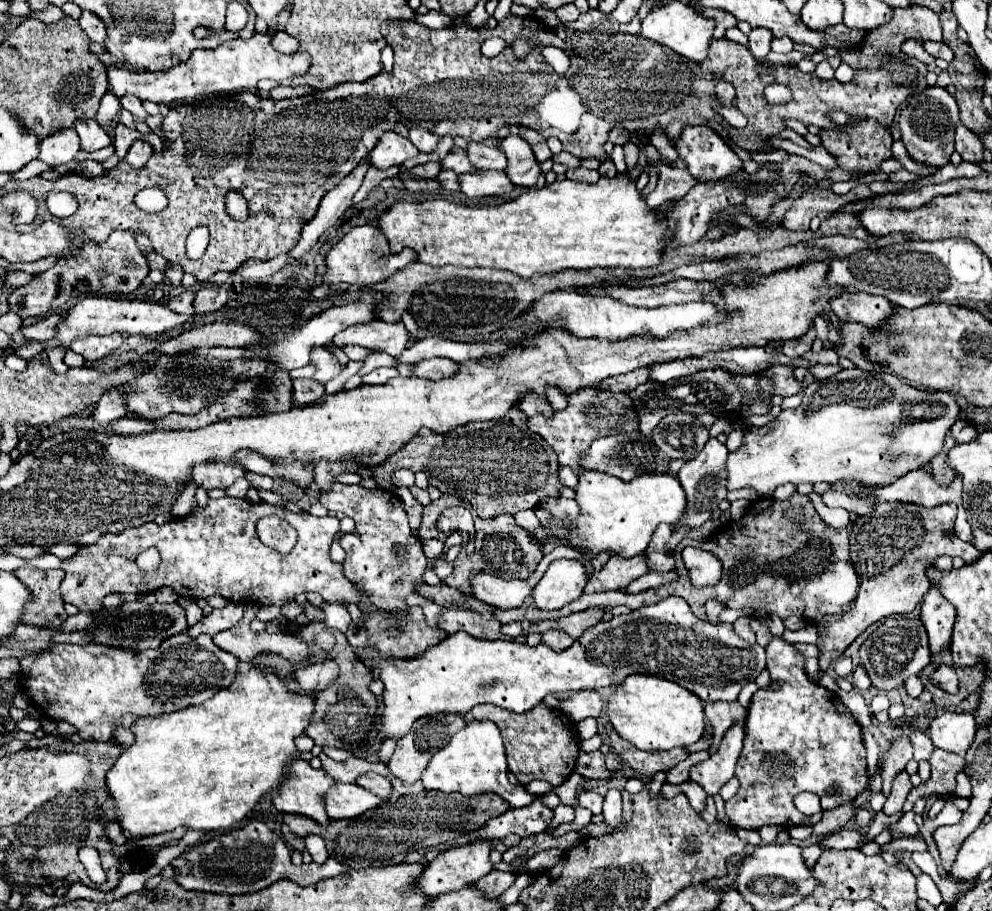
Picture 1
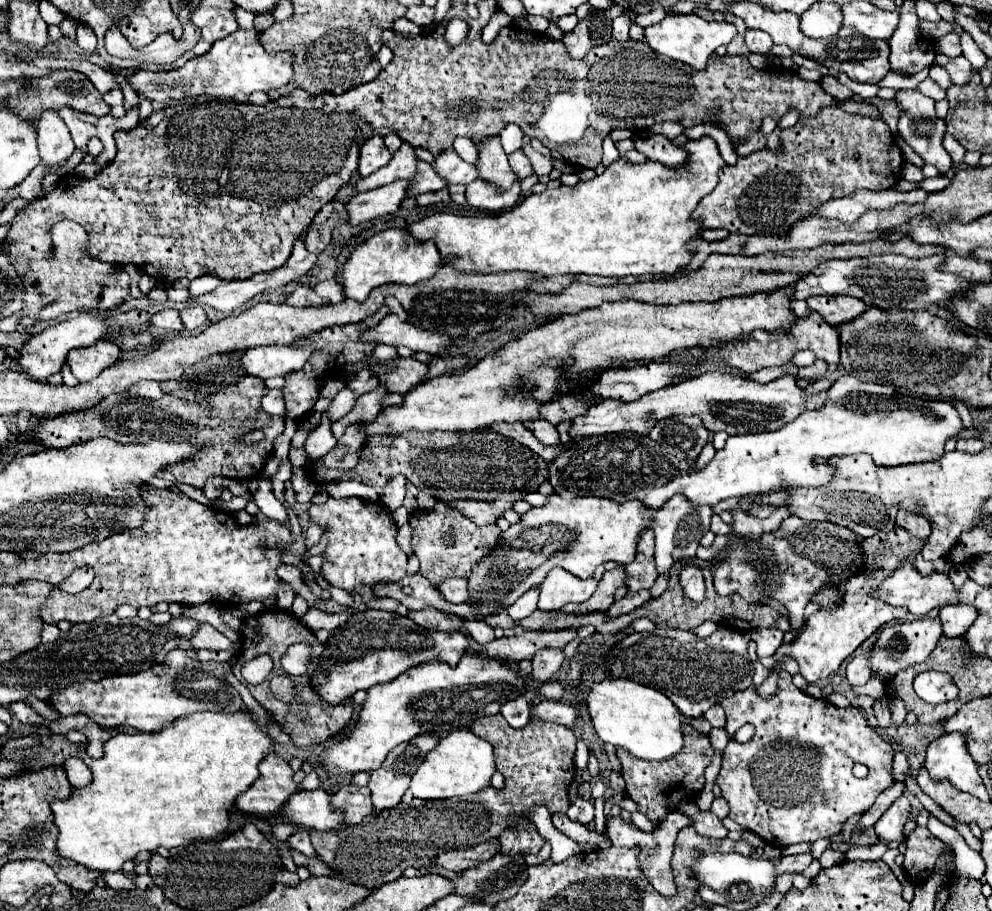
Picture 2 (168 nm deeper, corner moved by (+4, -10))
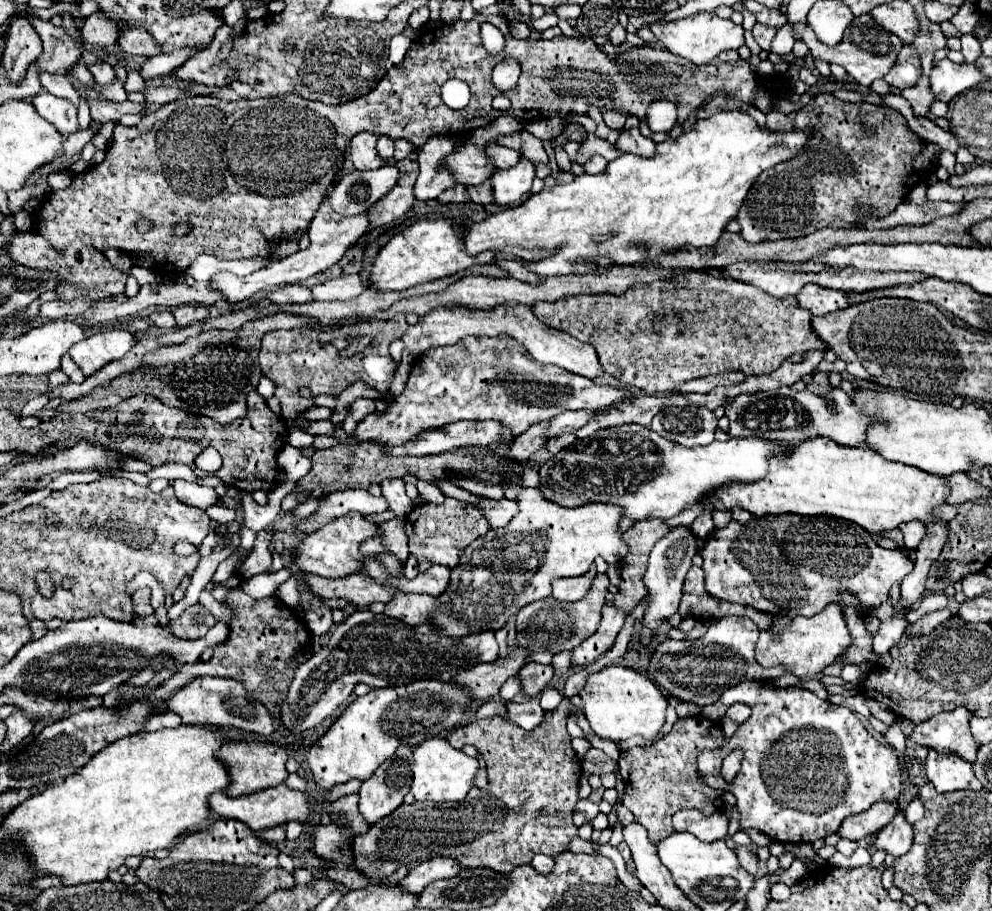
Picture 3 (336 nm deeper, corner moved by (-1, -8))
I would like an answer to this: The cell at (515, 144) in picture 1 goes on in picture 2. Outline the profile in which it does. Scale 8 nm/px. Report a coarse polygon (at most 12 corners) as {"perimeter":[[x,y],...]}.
{"perimeter":[[485,140],[477,168],[483,180],[511,188],[519,180],[499,142]]}

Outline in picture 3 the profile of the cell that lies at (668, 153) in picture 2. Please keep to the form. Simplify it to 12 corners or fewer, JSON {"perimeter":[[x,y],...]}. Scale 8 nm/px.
{"perimeter":[[638,128],[622,130],[614,148],[646,158],[656,144]]}

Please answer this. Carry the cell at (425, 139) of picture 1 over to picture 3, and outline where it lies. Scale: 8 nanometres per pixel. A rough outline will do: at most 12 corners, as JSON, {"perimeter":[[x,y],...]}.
{"perimeter":[[396,166],[350,172],[330,190],[342,216],[366,212],[398,182]]}

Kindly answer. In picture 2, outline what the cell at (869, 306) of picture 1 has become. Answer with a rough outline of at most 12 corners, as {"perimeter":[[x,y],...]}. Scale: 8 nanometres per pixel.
{"perimeter":[[813,296],[807,304],[831,326],[869,306],[849,296]]}

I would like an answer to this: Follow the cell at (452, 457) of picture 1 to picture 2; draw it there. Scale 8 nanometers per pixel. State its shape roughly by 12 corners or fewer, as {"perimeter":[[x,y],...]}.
{"perimeter":[[493,430],[373,436],[353,470],[317,482],[379,492],[397,474],[477,526],[549,478]]}

